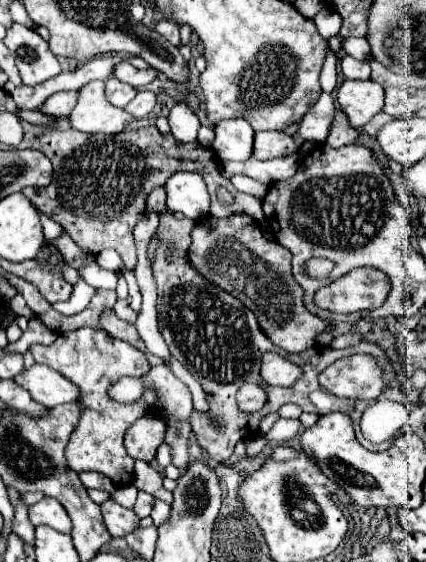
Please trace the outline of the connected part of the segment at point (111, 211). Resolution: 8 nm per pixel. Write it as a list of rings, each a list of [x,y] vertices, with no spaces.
[[[59,118],[55,128],[45,126],[31,126],[29,122],[21,120],[23,126],[23,142],[17,148],[37,148],[43,154],[47,154],[53,162],[53,182],[45,188],[25,188],[21,190],[43,214],[59,222],[69,236],[75,240],[75,244],[89,252],[99,254],[105,248],[113,248],[121,254],[127,268],[135,268],[137,256],[135,256],[135,244],[133,244],[133,226],[143,218],[145,212],[145,198],[151,192],[153,186],[163,186],[169,174],[177,170],[199,170],[203,178],[209,184],[211,178],[211,164],[219,166],[217,156],[213,150],[195,144],[177,144],[171,134],[161,134],[157,128],[139,128],[139,130],[125,130],[121,134],[83,134],[71,128],[69,120]]]

